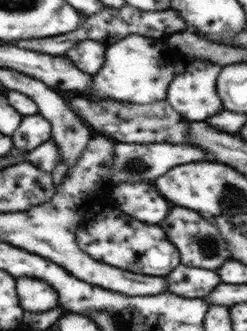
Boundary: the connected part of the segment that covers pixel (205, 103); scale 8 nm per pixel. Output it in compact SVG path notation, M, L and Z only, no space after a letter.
M197 58L187 59L195 61L195 73L183 71L175 75L169 84L166 100L185 119L205 121L223 111L222 101L215 87L223 66Z

